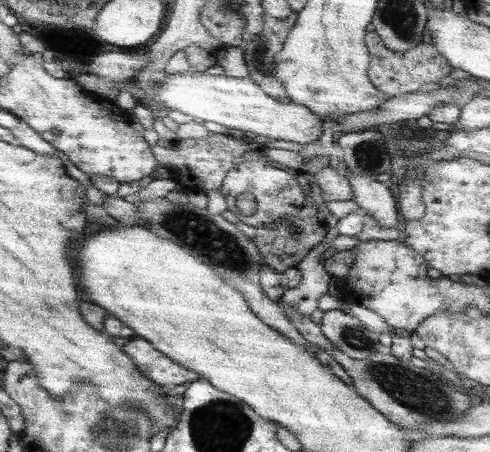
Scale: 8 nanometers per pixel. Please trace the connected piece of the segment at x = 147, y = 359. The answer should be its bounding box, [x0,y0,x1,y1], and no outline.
[121,338,198,386]

